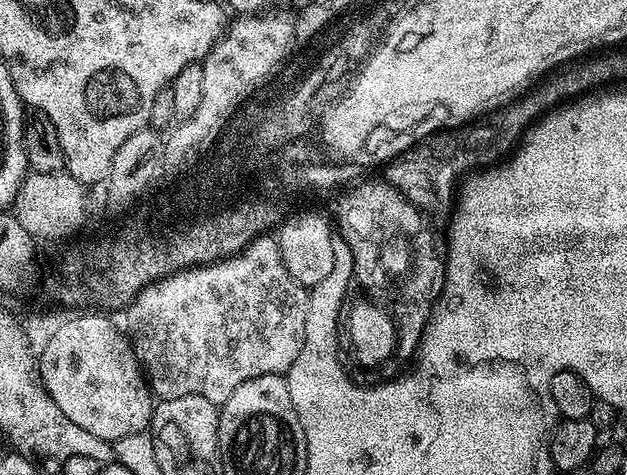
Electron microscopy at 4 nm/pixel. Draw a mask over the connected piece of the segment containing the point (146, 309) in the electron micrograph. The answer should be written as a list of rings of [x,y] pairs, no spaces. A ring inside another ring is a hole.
[[[265,234],[234,256],[187,268],[142,289],[125,308],[113,311],[110,319],[127,336],[153,397],[169,400],[198,394],[220,406],[250,378],[287,373],[310,331],[306,322],[309,295],[309,289],[286,270],[275,235]]]

